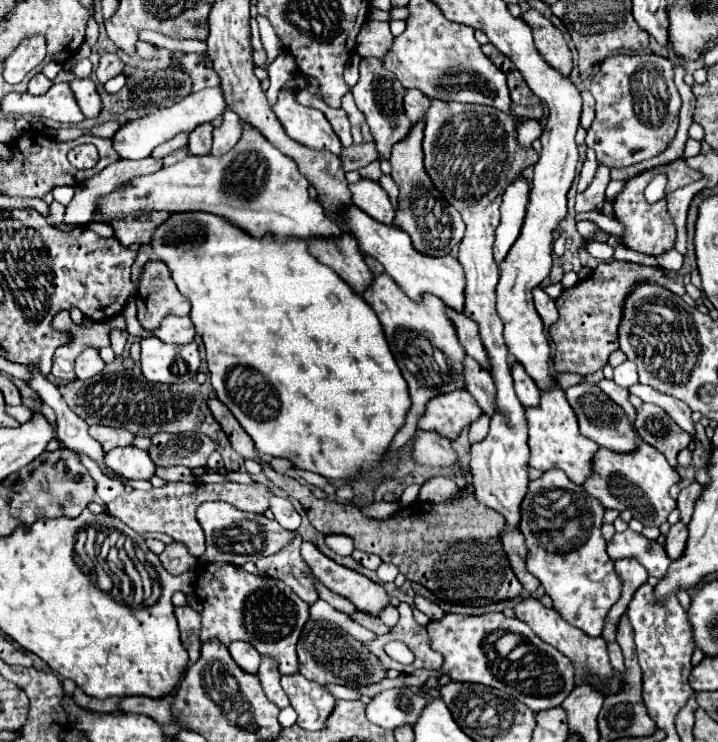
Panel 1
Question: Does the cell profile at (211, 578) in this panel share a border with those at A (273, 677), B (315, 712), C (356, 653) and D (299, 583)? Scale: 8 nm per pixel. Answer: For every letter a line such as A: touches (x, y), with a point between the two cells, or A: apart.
A: touches (276, 660)
B: touches (290, 674)
C: touches (296, 645)
D: touches (289, 587)

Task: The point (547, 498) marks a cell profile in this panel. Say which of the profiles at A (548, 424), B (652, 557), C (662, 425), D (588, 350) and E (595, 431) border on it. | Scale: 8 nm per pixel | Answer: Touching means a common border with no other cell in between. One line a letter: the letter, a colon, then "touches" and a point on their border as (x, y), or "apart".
A: touches (566, 474)
B: touches (607, 552)
C: apart
D: apart
E: apart

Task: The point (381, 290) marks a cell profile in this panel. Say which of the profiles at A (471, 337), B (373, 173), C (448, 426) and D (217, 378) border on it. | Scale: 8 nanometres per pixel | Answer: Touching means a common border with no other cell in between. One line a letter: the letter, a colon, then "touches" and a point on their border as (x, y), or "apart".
A: touches (455, 331)
B: apart
C: touches (440, 395)
D: touches (390, 350)

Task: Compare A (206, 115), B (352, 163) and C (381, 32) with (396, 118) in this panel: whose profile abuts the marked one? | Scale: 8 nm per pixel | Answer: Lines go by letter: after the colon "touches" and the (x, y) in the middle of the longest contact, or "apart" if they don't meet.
A: apart
B: touches (375, 150)
C: touches (370, 57)

